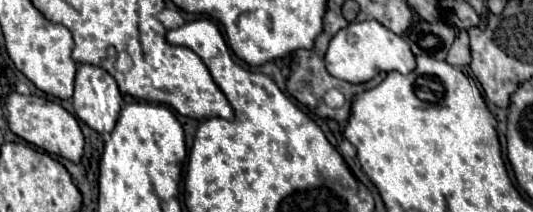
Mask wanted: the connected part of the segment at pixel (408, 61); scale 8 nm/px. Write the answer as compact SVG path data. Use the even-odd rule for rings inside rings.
M367 19L361 23L355 21L355 23L349 23L349 27L337 31L325 53L325 63L331 75L349 83L365 83L371 77L375 77L379 71L387 71L387 73L399 71L401 75L407 75L415 69L415 57L407 41L373 19L371 21Z

